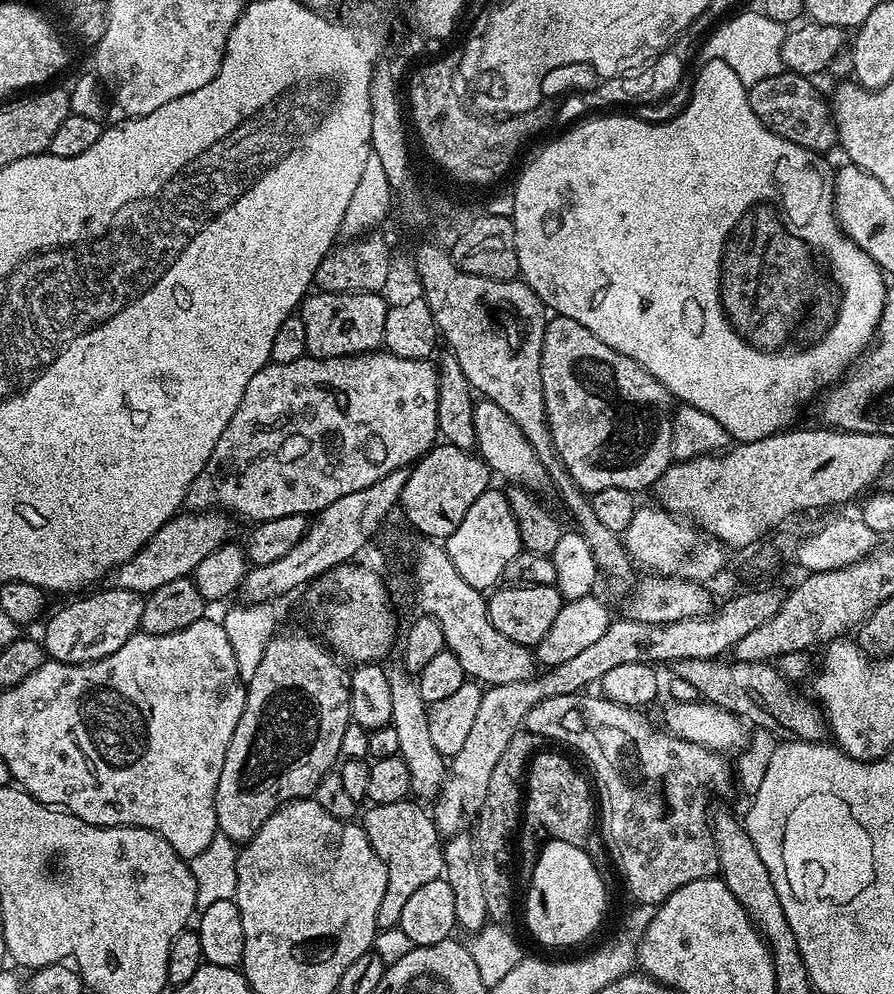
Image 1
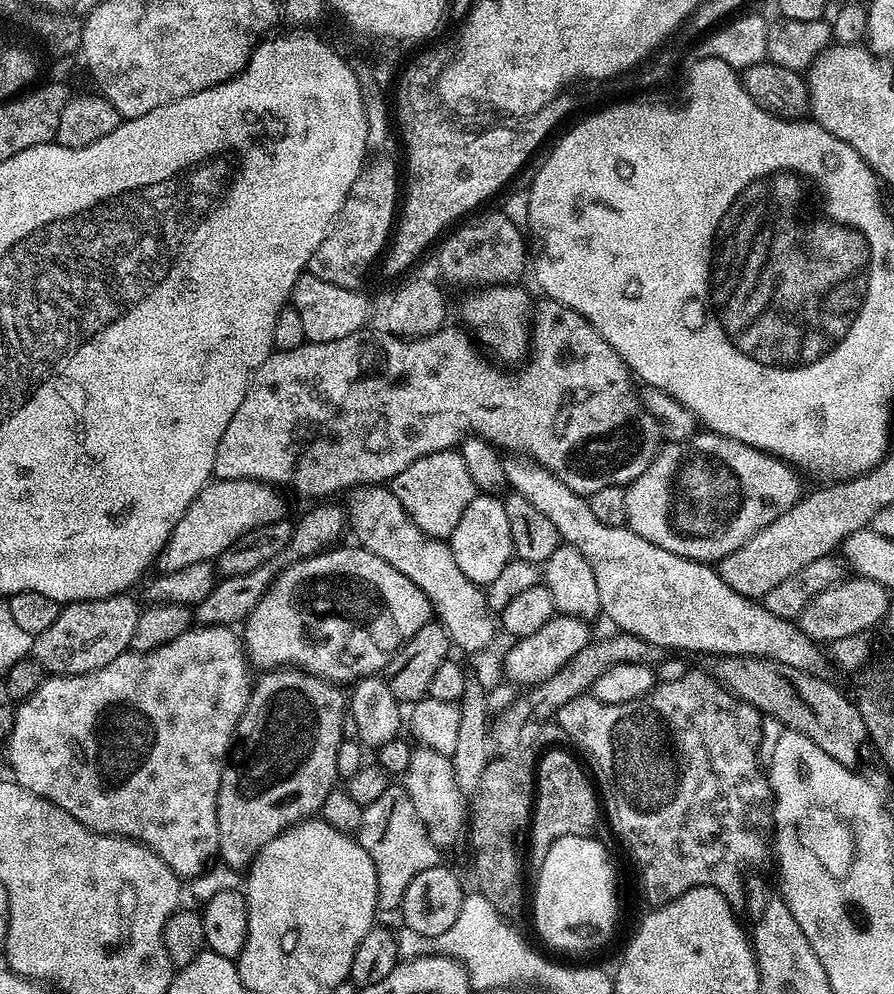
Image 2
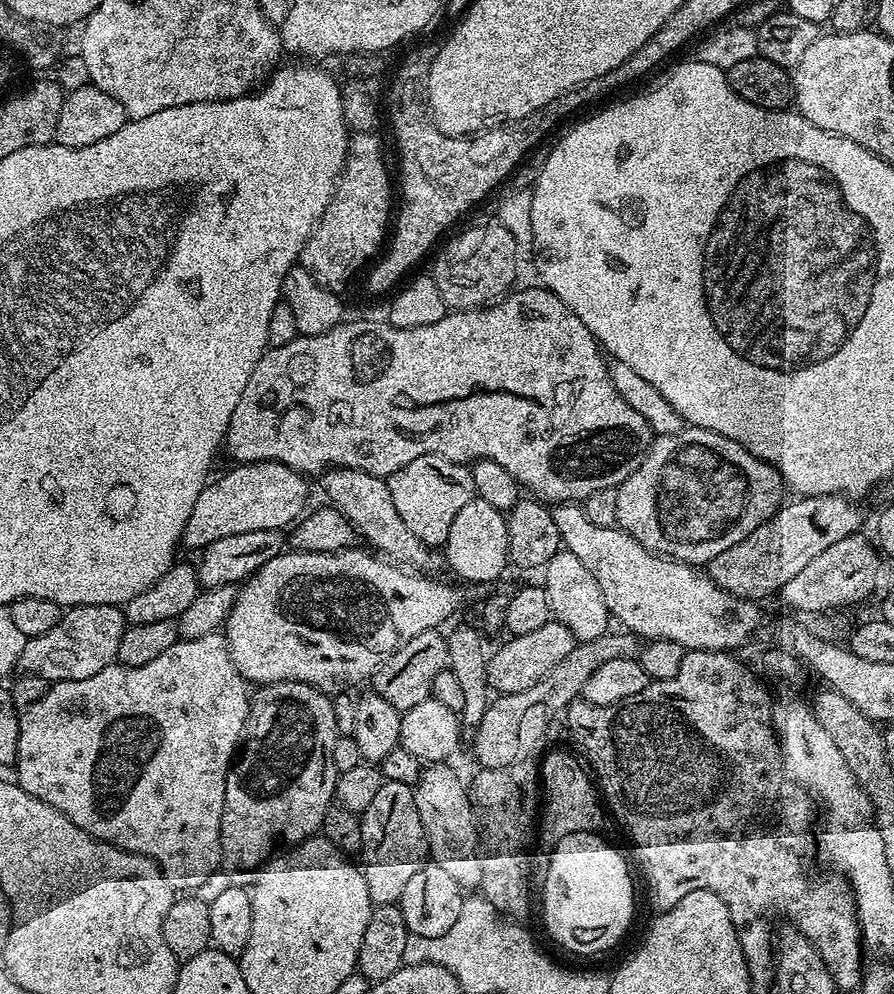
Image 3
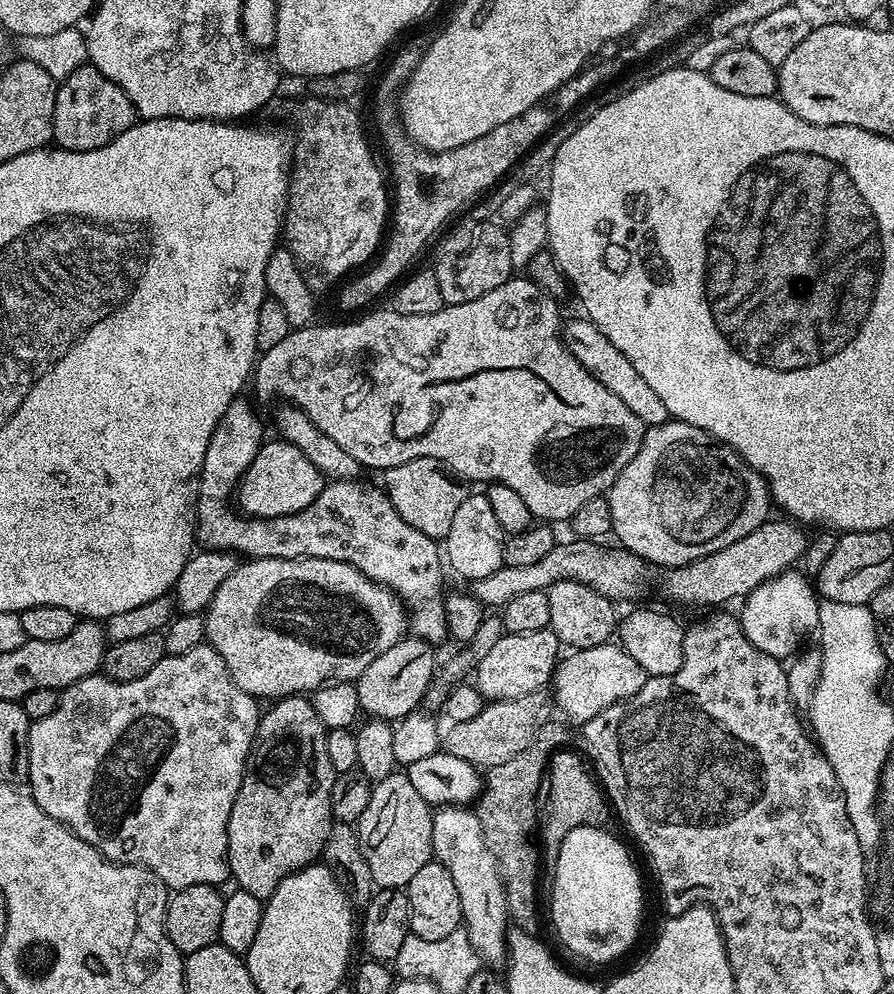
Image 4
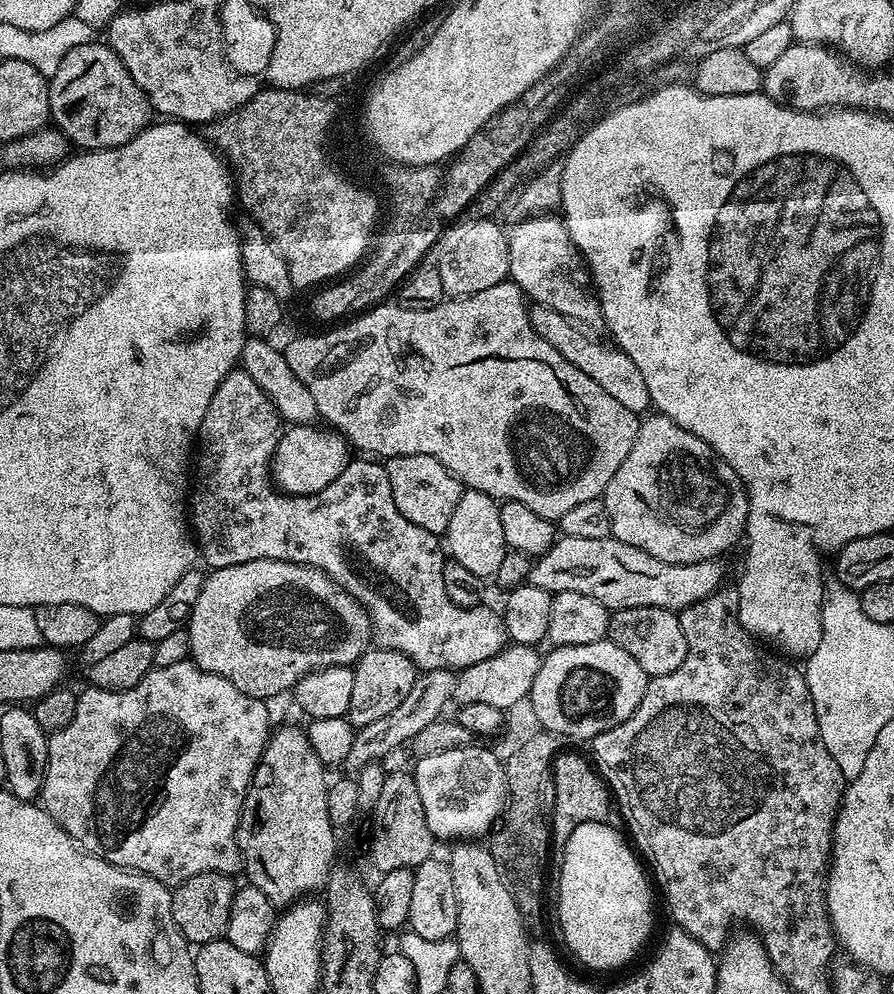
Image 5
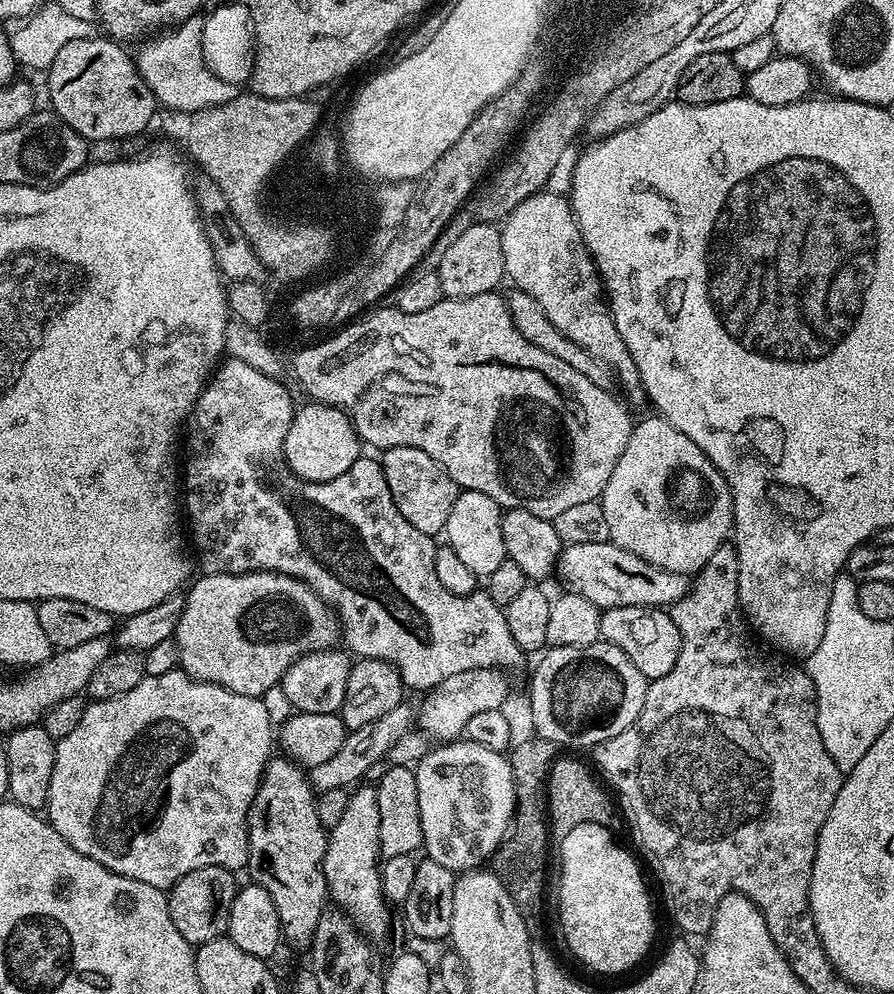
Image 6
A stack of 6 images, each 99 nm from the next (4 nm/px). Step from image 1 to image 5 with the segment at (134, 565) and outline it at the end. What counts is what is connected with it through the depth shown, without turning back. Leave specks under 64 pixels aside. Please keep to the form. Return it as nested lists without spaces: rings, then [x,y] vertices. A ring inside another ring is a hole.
[[[288,426],[279,433],[270,465],[270,480],[281,493],[290,496],[313,496],[318,494],[318,490],[326,490],[326,486],[330,486],[330,482],[334,482],[334,478],[338,478],[338,474],[342,474],[342,470],[348,467],[350,463],[349,445],[344,437],[335,431],[326,431],[328,432],[320,434],[312,426]]]

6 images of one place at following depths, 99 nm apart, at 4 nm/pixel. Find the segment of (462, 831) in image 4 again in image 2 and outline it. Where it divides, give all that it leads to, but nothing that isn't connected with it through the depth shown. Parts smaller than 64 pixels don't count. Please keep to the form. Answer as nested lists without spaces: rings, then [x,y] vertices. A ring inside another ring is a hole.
[[[417,747],[409,751],[408,765],[402,773],[402,787],[410,794],[410,802],[414,802],[414,810],[418,810],[418,818],[422,818],[432,843],[447,850],[463,832],[465,835],[466,797],[458,790],[451,759],[432,748]]]

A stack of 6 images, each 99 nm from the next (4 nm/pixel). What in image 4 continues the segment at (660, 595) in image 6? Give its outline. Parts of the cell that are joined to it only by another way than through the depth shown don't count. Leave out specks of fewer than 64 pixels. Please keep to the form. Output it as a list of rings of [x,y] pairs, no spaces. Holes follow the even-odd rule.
[[[779,519],[765,520],[762,526],[758,526],[758,530],[746,534],[746,538],[738,538],[738,542],[730,542],[730,546],[722,550],[714,550],[714,554],[706,554],[677,568],[663,569],[659,573],[661,594],[680,604],[708,608],[704,610],[728,606],[731,600],[743,601],[754,589],[762,586],[762,582],[789,571],[795,565],[792,563],[808,548],[808,536],[804,533],[807,531],[791,519]],[[577,539],[576,544],[557,543],[556,547],[546,554],[546,558],[541,558],[530,566],[501,566],[494,570],[494,574],[486,574],[486,578],[471,581],[470,592],[481,604],[489,609],[496,610],[510,602],[510,598],[518,598],[518,594],[527,594],[529,590],[545,591],[554,582],[559,580],[577,580],[602,594],[607,600],[621,602],[620,600],[636,600],[639,596],[644,596],[648,592],[648,587],[652,584],[653,565],[647,563],[641,556],[635,556],[633,552],[628,552],[625,548],[613,546],[613,548],[603,548],[605,545],[591,540]]]

